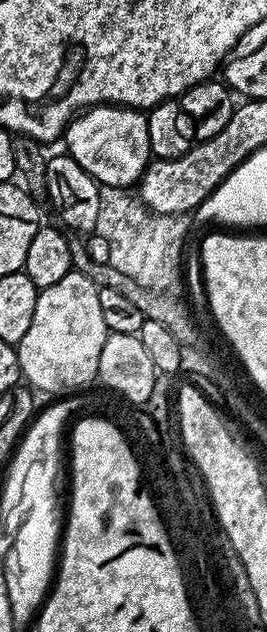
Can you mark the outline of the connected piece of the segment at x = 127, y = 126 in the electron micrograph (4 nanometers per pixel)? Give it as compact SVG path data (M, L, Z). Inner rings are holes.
M98 104L69 121L63 133L68 155L72 156L98 185L129 190L140 181L151 163L151 138L147 138L148 115L136 108Z

